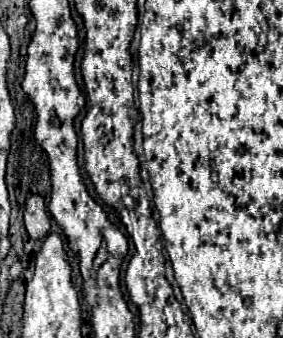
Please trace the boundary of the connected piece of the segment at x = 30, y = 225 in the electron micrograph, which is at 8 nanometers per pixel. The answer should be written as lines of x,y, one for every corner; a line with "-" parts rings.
33,195
25,205
25,229
29,237
41,239
47,235
49,227
51,227
51,219
43,199
39,195

